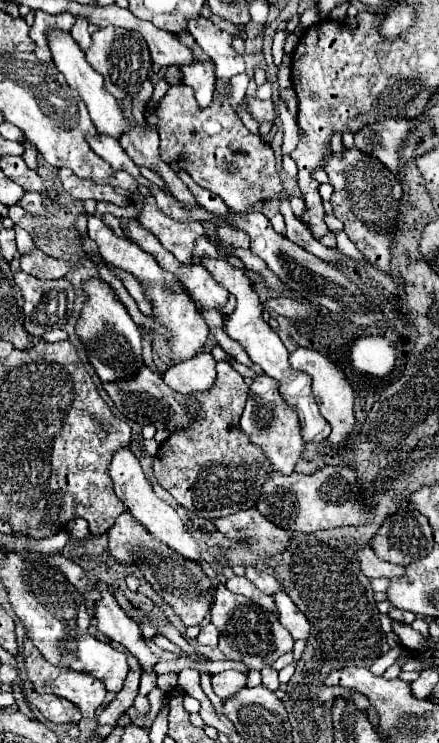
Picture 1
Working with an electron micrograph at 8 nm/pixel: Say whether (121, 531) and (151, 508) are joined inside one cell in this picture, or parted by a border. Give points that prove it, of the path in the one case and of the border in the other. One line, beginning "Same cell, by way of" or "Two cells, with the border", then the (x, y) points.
Two cells, with the border (128, 511), (133, 516), (133, 519), (139, 522), (156, 540), (161, 541), (162, 544), (171, 548), (180, 556), (199, 563)

